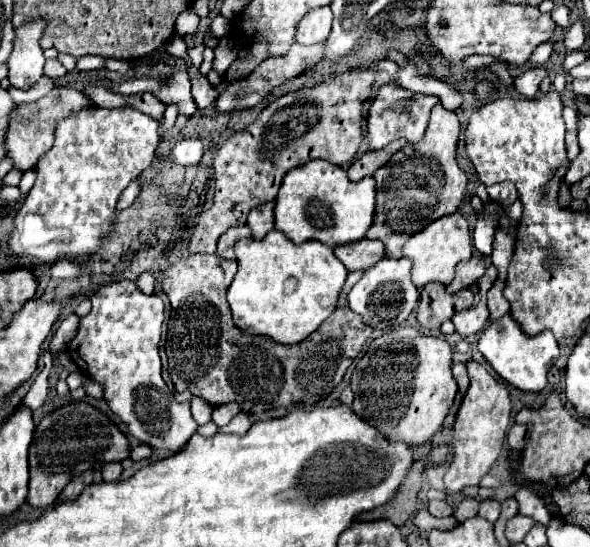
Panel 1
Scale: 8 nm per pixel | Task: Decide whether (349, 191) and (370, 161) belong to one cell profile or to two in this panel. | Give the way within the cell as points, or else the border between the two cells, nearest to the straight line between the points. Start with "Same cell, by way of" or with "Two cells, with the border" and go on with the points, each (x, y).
Two cells, with the border (346, 168), (349, 180), (353, 182), (358, 182), (372, 175), (376, 180), (374, 222), (368, 229), (366, 237)

